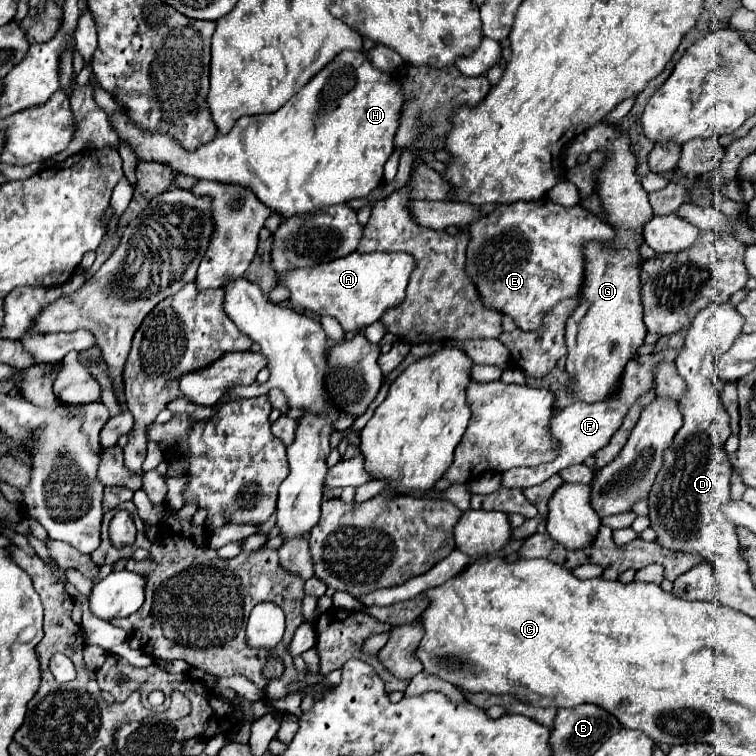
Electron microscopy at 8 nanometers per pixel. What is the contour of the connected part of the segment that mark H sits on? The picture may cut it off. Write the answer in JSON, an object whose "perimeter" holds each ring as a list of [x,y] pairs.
{"perimeter":[[[345,50],[327,68],[323,68],[323,72],[311,78],[311,82],[307,82],[307,86],[303,86],[285,106],[281,106],[281,110],[271,114],[243,116],[239,122],[235,122],[229,134],[219,134],[215,140],[199,146],[195,152],[179,150],[179,144],[167,134],[141,132],[123,110],[115,114],[111,126],[117,130],[119,138],[133,146],[137,160],[169,164],[173,170],[199,180],[205,178],[249,188],[267,208],[283,218],[291,218],[311,214],[323,206],[345,204],[349,200],[369,196],[369,192],[375,190],[383,180],[383,166],[393,152],[393,136],[399,126],[401,108],[403,90],[399,80],[395,80],[393,74],[375,70],[363,50]]]}

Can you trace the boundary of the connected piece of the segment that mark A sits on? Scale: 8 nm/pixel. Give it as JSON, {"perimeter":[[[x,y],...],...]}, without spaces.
{"perimeter":[[[351,252],[349,256],[327,264],[283,272],[277,276],[277,284],[291,292],[289,300],[295,308],[305,308],[319,316],[335,316],[347,332],[377,322],[387,308],[397,306],[405,298],[405,288],[413,266],[413,256],[405,252]]]}

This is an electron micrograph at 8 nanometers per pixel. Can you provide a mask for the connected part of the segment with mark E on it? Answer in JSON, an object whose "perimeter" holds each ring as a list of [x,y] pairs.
{"perimeter":[[[547,198],[535,202],[515,202],[509,206],[501,204],[487,218],[471,224],[469,232],[471,242],[467,248],[467,272],[471,280],[479,288],[485,304],[489,308],[495,306],[503,314],[511,316],[521,330],[539,330],[545,316],[555,308],[557,302],[579,296],[585,274],[583,246],[587,242],[601,242],[607,246],[615,240],[615,230],[583,206],[563,208]]]}

